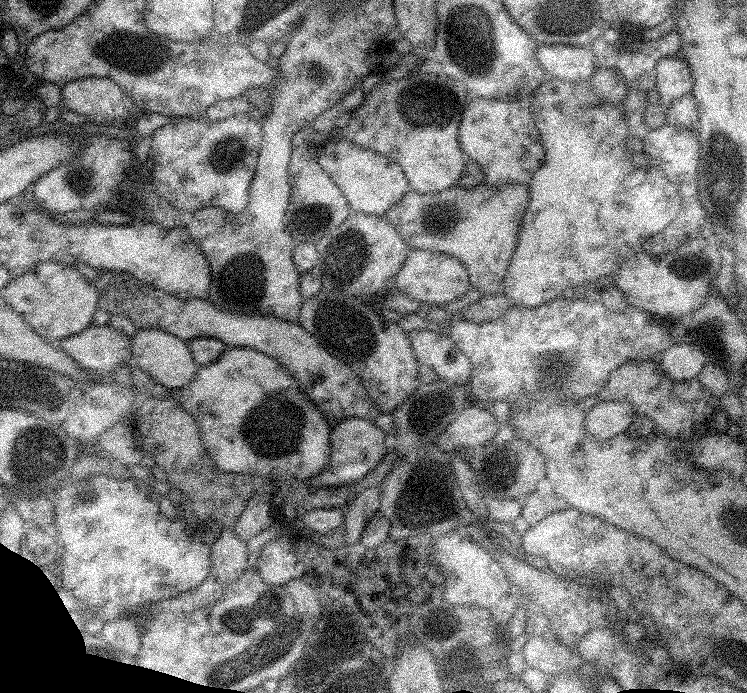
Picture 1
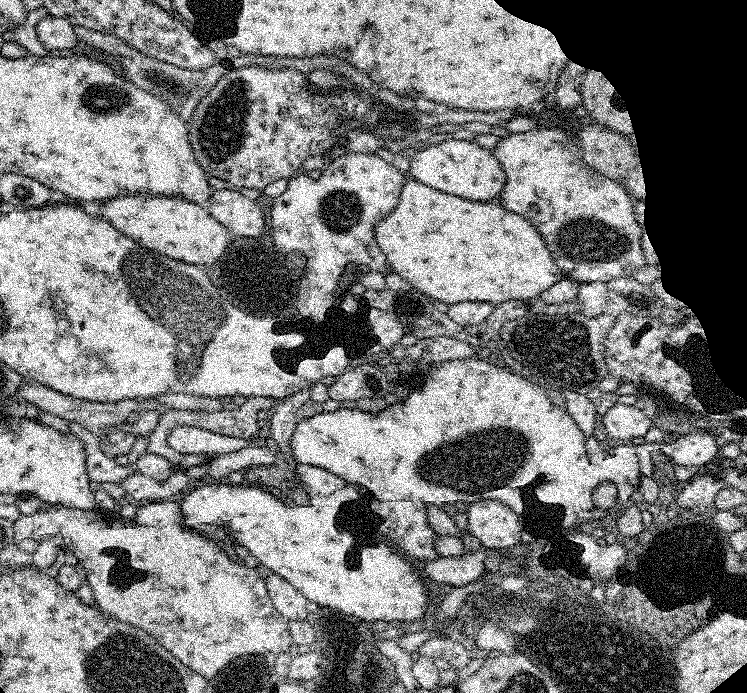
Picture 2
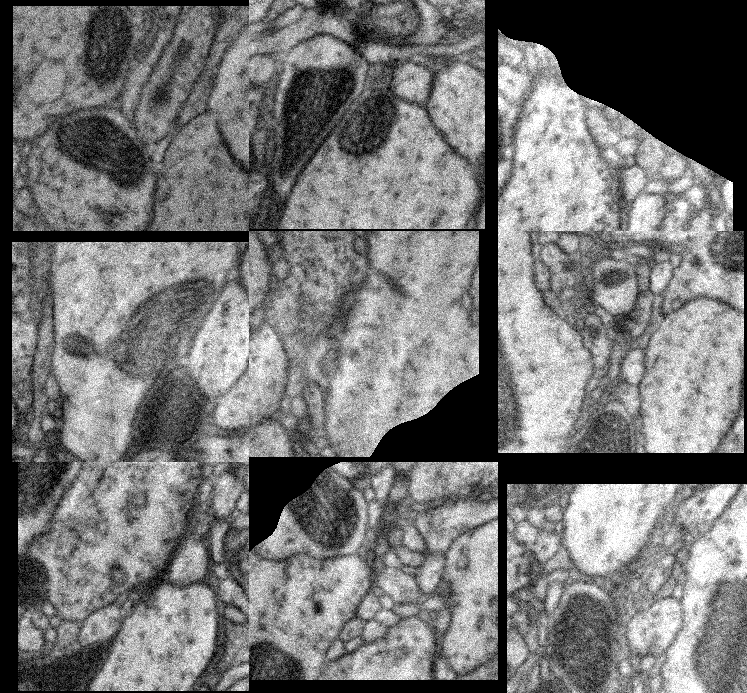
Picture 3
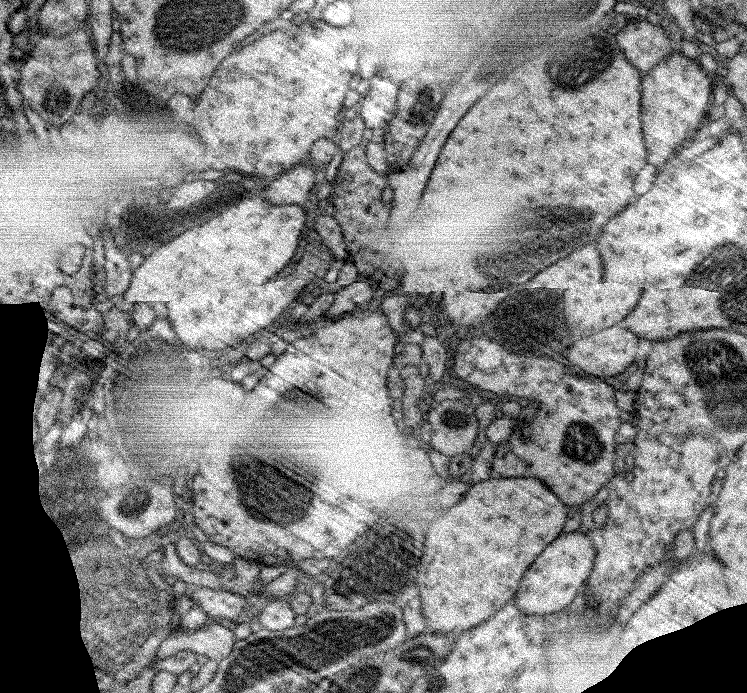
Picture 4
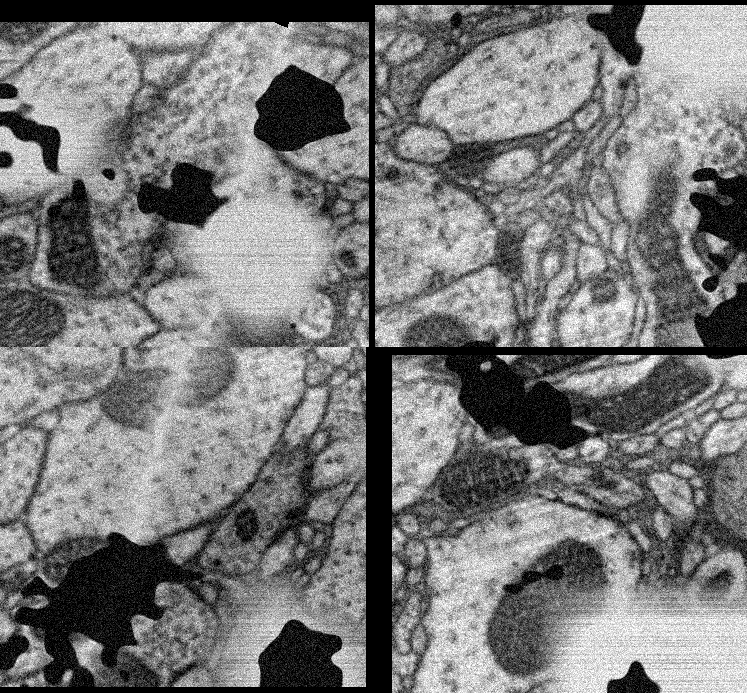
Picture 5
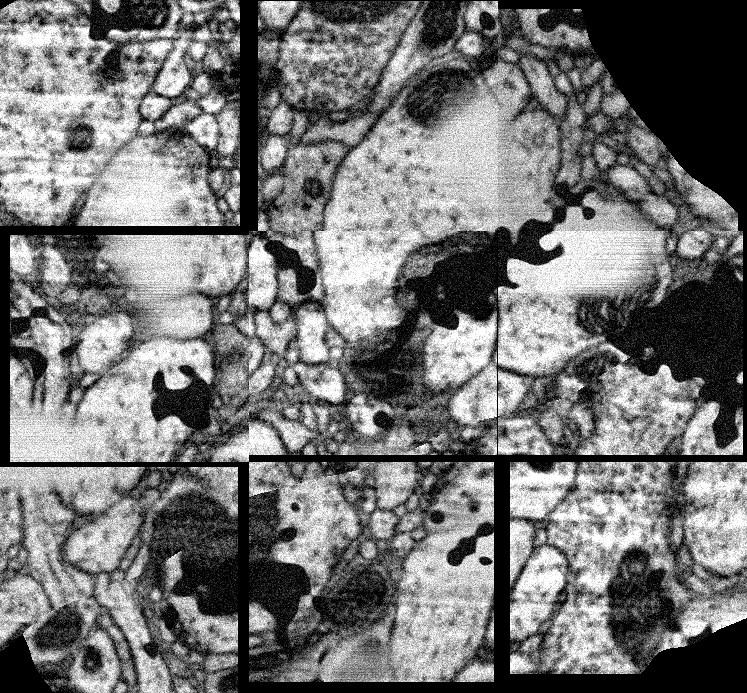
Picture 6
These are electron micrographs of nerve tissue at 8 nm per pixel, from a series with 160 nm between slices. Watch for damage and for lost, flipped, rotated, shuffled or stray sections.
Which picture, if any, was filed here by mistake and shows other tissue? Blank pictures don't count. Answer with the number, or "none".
1

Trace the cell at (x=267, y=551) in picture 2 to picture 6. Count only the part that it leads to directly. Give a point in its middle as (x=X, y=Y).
(x=131, y=422)

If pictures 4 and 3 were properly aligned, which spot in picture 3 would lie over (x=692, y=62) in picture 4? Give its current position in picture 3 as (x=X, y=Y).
(x=468, y=81)

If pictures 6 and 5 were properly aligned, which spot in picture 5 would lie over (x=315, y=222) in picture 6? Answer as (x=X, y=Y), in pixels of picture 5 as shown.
(x=264, y=492)

